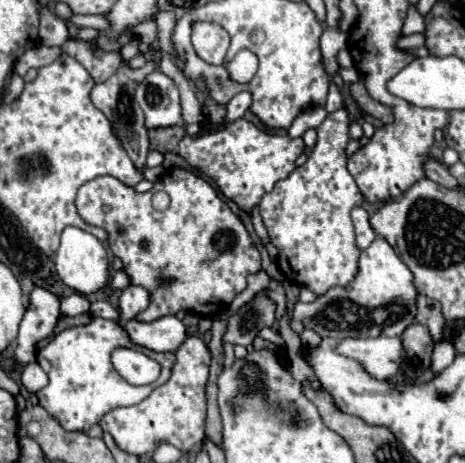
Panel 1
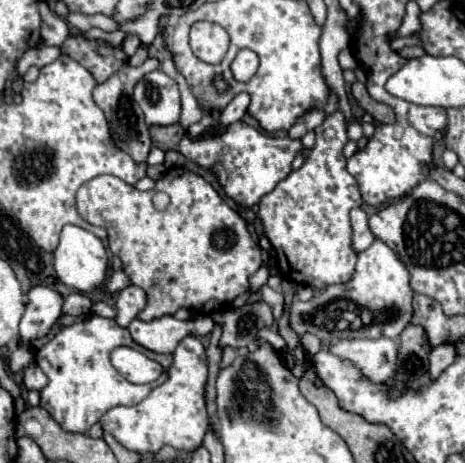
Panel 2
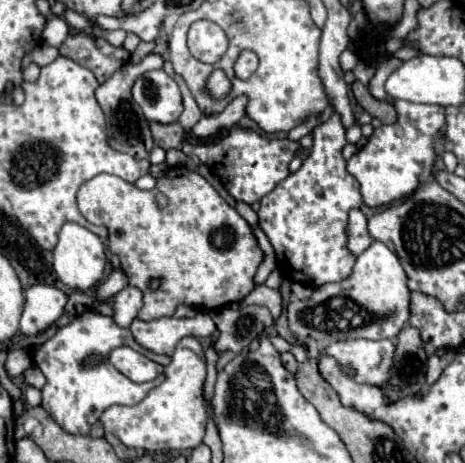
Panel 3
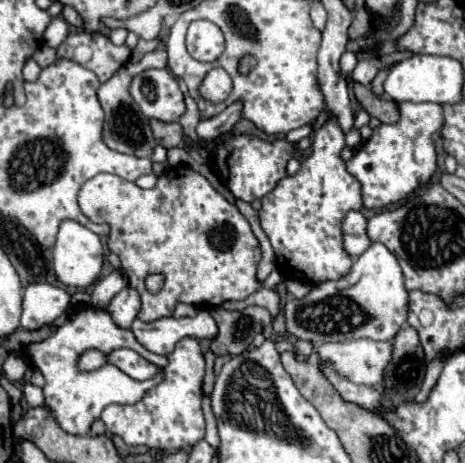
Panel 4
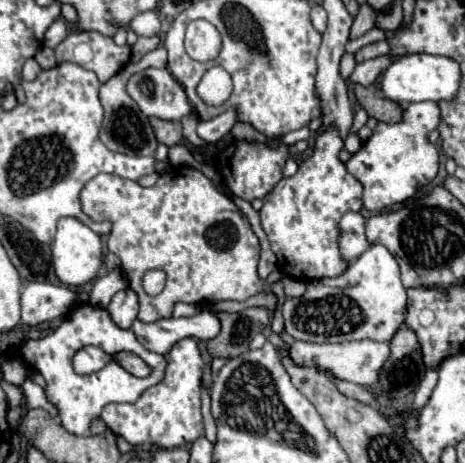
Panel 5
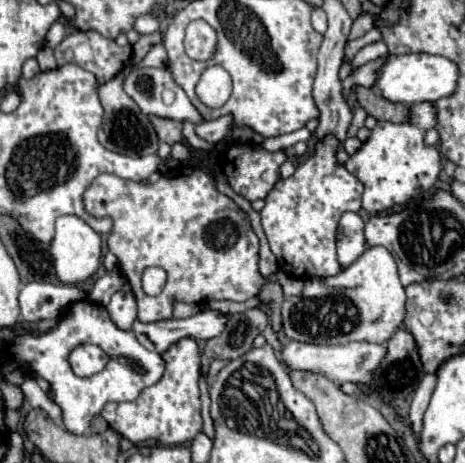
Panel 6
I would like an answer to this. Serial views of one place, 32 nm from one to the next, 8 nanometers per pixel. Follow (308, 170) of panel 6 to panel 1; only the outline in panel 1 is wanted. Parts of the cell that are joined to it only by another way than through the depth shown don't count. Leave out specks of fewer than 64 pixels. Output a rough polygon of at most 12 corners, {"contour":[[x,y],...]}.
{"contour":[[344,108],[260,214],[286,280],[322,296],[358,272]]}

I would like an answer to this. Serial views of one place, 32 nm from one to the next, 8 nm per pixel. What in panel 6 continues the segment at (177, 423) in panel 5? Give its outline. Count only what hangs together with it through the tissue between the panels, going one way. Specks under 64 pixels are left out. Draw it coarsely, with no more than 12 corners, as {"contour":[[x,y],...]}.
{"contour":[[196,340],[162,354],[166,372],[108,426],[132,444],[192,442],[202,432]]}

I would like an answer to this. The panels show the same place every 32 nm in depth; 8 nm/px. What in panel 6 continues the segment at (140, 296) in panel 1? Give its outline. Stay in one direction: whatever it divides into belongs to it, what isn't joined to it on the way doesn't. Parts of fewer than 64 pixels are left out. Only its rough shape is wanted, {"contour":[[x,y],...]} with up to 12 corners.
{"contour":[[116,292],[106,306],[112,322],[130,330],[136,296]]}

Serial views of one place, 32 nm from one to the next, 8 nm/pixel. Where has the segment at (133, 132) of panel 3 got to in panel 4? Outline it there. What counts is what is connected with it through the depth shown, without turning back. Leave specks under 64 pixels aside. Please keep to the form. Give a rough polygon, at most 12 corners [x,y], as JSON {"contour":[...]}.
{"contour":[[154,50],[124,64],[98,88],[106,112],[104,142],[150,158],[156,146],[148,118],[128,96],[132,76],[166,68]]}

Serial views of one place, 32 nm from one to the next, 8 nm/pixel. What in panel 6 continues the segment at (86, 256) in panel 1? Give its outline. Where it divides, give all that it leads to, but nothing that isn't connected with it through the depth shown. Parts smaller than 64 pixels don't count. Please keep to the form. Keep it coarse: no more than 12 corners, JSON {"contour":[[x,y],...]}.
{"contour":[[60,216],[52,260],[62,284],[100,268],[102,240],[78,216]]}

